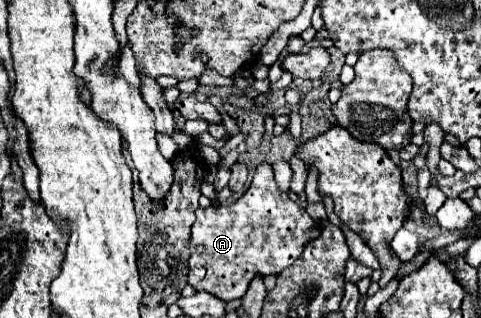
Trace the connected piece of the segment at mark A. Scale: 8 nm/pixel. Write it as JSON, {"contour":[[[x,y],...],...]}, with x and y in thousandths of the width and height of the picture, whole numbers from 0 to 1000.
{"contour":[[[561,513],[532,525],[520,594],[482,645],[407,657],[395,739],[391,890],[462,947],[503,940],[528,865],[578,865],[624,808],[630,770],[665,739],[665,711],[578,594]]]}

